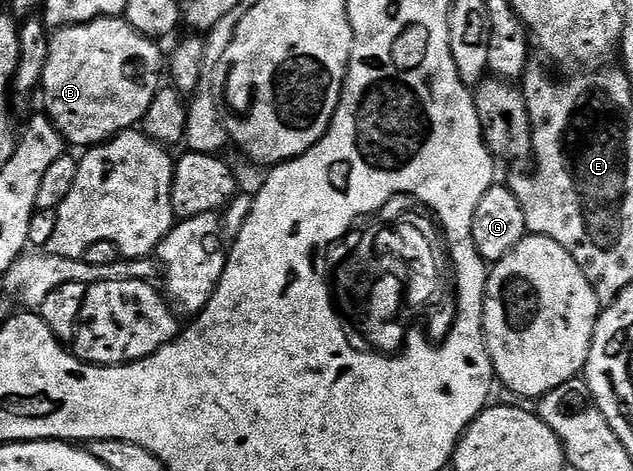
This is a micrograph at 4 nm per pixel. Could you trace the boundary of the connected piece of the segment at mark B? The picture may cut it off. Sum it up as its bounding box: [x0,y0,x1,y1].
[41,16,165,150]

